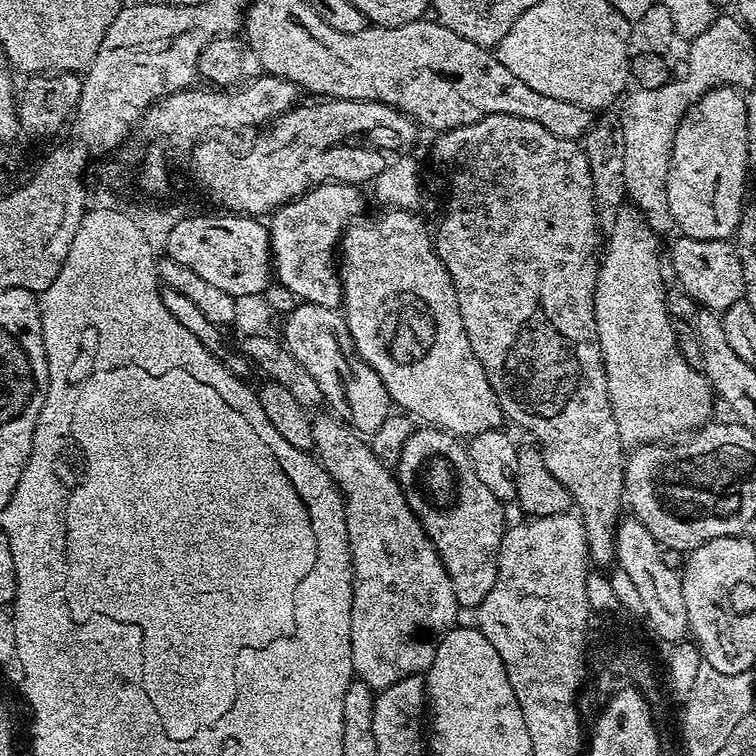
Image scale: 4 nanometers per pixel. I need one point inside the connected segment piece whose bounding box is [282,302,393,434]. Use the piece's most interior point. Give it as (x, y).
(318, 336)

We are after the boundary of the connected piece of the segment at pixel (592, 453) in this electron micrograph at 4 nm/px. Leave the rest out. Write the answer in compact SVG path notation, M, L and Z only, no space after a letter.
M510 114L483 116L473 124L451 128L449 132L441 132L433 140L436 141L432 144L432 168L440 175L440 184L448 195L448 205L444 208L440 229L435 229L434 232L434 243L438 258L443 261L446 270L451 274L458 314L462 318L462 326L466 326L466 338L470 338L470 350L474 350L474 358L482 362L482 370L494 390L498 406L504 411L505 417L509 421L513 420L518 427L525 428L537 440L533 441L544 456L546 470L550 470L550 474L554 474L554 478L558 478L558 482L566 486L566 490L572 496L572 503L578 509L580 521L584 523L589 561L597 569L607 569L616 558L616 525L622 519L620 507L623 509L626 504L624 499L626 445L620 441L618 422L614 422L612 403L608 397L608 379L604 373L604 356L600 353L596 335L594 294L596 279L600 273L598 249L602 244L602 236L600 240L602 232L596 219L590 162L586 162L586 154L577 141L557 138L554 134L550 134L550 130L546 130L546 126L538 126L538 122L530 122L530 118L514 118Z

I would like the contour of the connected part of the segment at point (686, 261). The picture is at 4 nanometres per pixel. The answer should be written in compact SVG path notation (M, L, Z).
M683 234L677 235L672 244L672 272L676 275L675 283L696 300L701 309L723 314L730 306L744 299L744 279L742 278L742 262L736 253L736 245L732 240L699 240Z

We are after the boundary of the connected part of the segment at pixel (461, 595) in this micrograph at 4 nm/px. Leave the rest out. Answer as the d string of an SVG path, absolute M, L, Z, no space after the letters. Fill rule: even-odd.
M420 426L417 432L412 432L405 438L404 445L400 448L400 457L394 463L394 475L410 510L414 510L414 514L420 519L430 542L434 542L440 561L446 566L446 574L450 574L457 605L461 609L479 608L496 581L496 559L506 531L505 505L494 498L494 494L490 494L490 490L486 490L486 485L478 479L478 474L474 474L467 447L451 432L435 426Z

